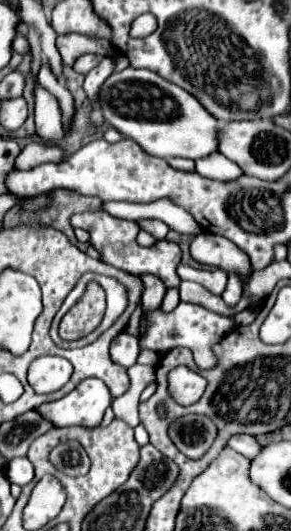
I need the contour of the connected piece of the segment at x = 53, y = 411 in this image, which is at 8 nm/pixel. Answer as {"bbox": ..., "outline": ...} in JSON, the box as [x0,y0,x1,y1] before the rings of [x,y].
{"bbox":[38,379,110,427],"outline":[[[82,379],[68,395],[56,401],[42,403],[38,411],[54,427],[96,427],[102,421],[106,407],[110,405],[110,391],[100,379]]]}

